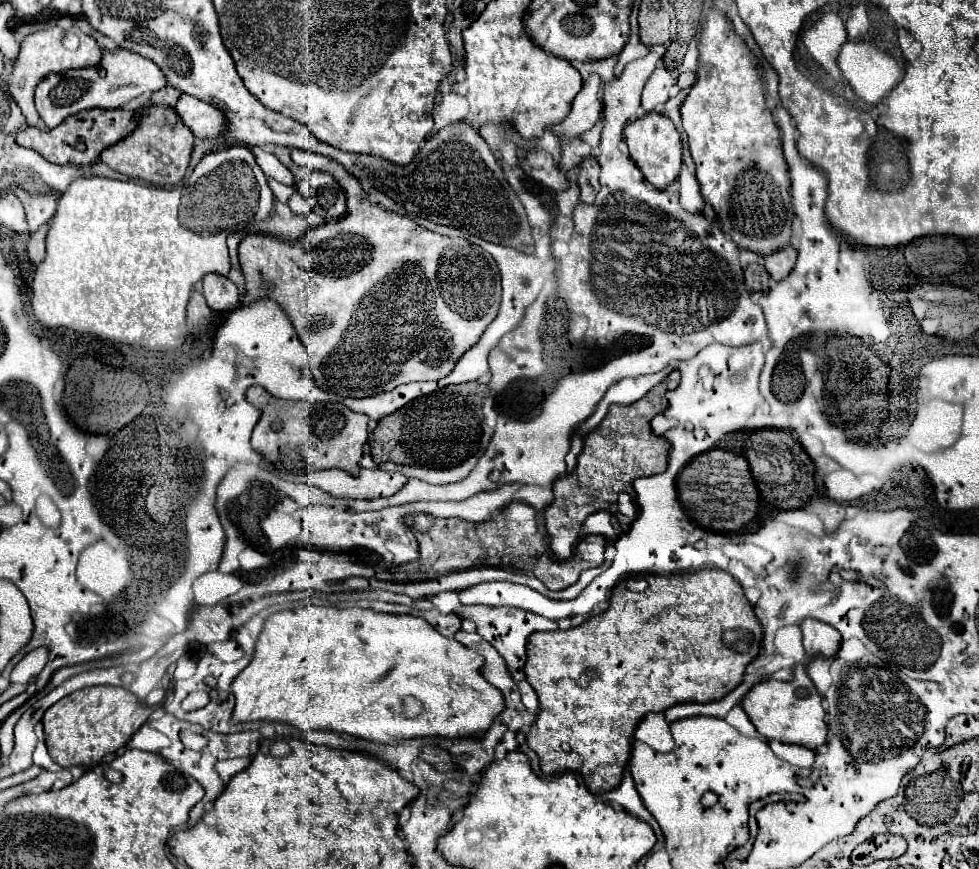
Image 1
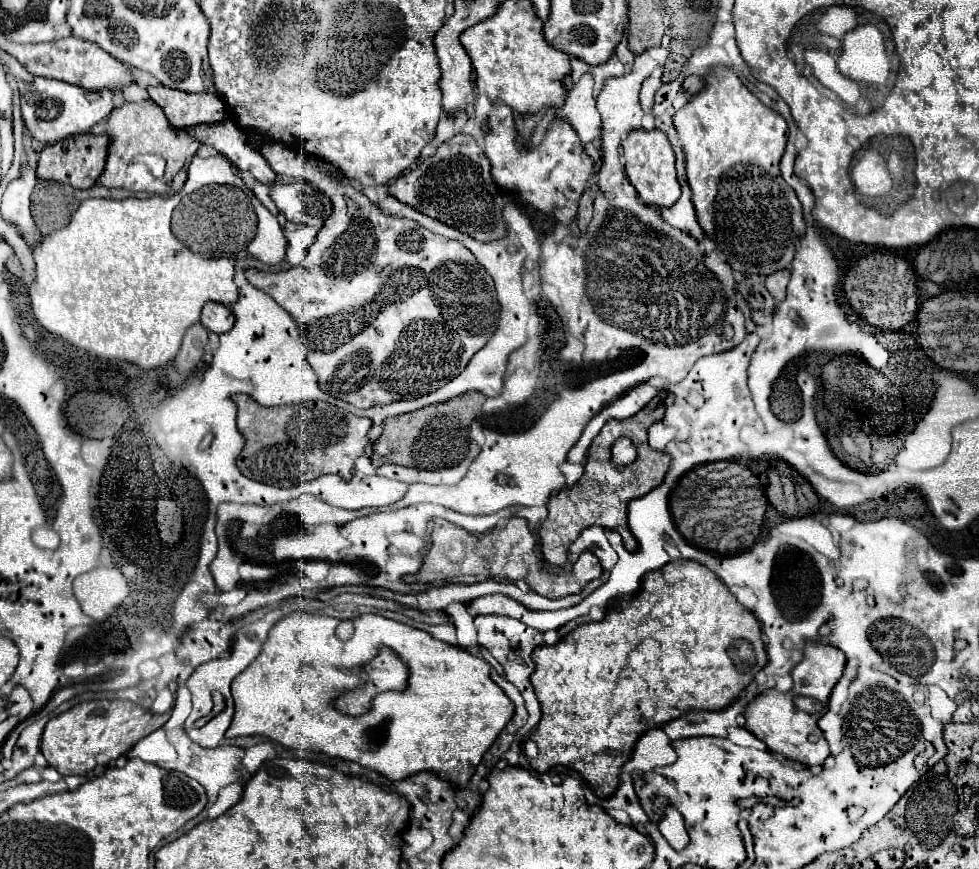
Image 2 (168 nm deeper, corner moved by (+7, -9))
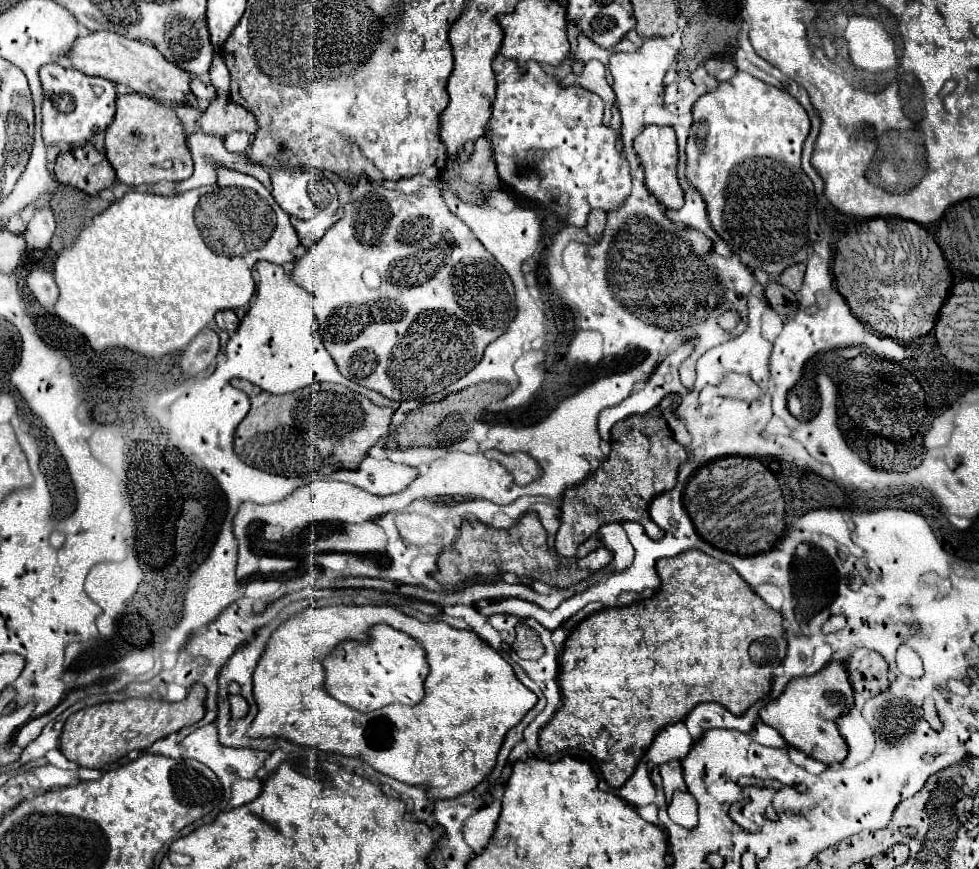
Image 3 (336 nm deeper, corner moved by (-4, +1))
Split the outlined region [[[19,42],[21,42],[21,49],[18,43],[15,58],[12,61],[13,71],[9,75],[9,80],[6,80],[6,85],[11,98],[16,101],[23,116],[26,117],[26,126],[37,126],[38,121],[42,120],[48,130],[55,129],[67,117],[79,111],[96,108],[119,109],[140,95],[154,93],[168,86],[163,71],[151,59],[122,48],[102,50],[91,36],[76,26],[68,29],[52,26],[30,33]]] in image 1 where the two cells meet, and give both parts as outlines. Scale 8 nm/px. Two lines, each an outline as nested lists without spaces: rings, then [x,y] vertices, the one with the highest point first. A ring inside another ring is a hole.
[[[52,26],[30,33],[19,42],[21,42],[21,49],[18,43],[12,61],[13,71],[9,75],[9,80],[6,80],[7,90],[26,117],[26,126],[37,126],[40,118],[34,102],[34,92],[40,80],[51,72],[63,73],[70,69],[96,67],[102,57],[102,48],[97,46],[97,42],[91,36],[76,26],[68,29]]]
[[[122,48],[102,50],[102,57],[96,67],[87,66],[46,75],[36,86],[34,102],[40,120],[45,122],[50,130],[79,111],[96,108],[119,109],[140,95],[160,91],[167,86],[163,71],[151,59]]]

